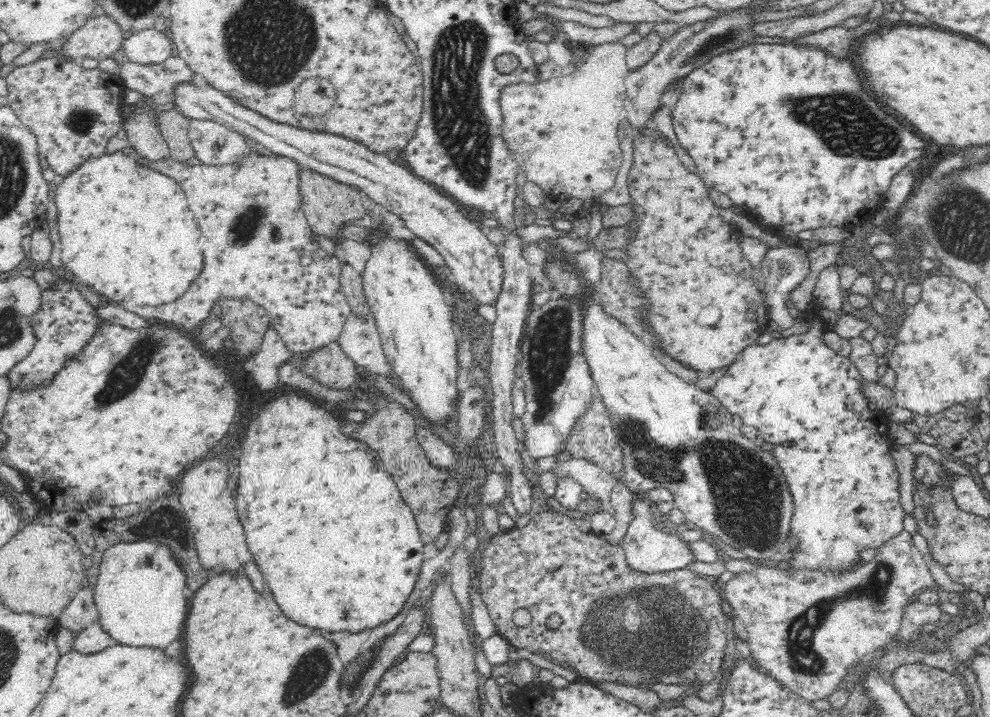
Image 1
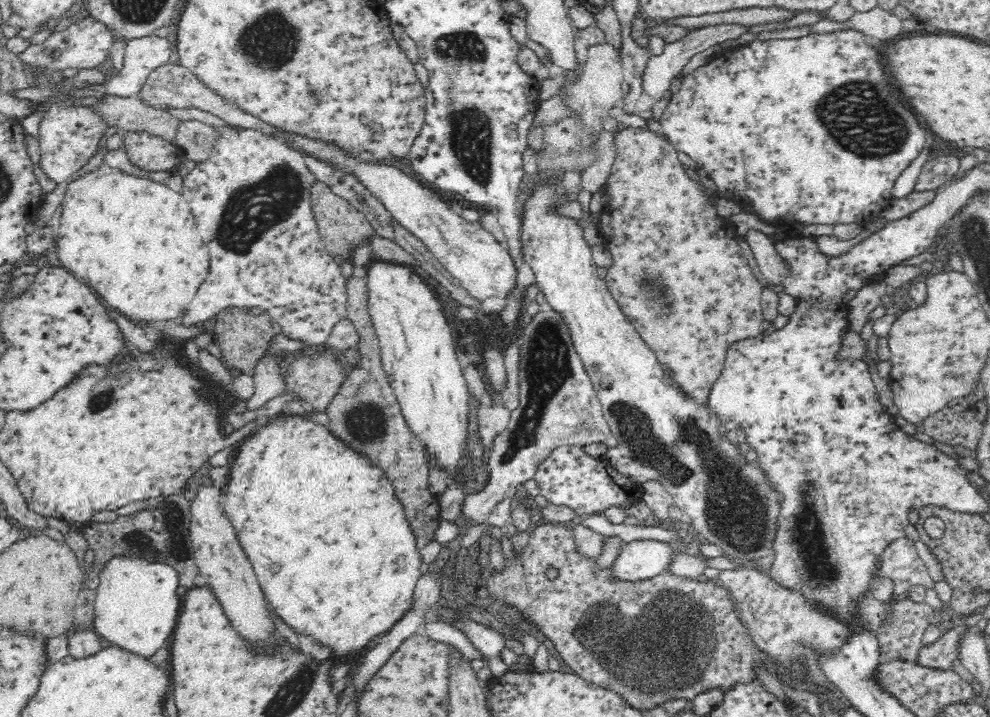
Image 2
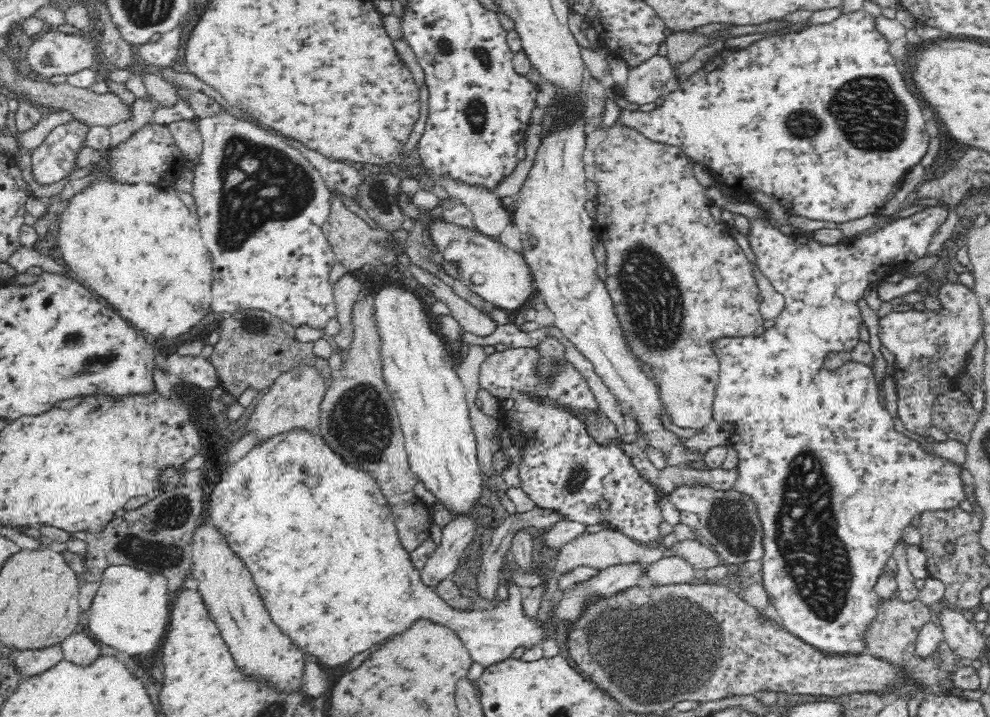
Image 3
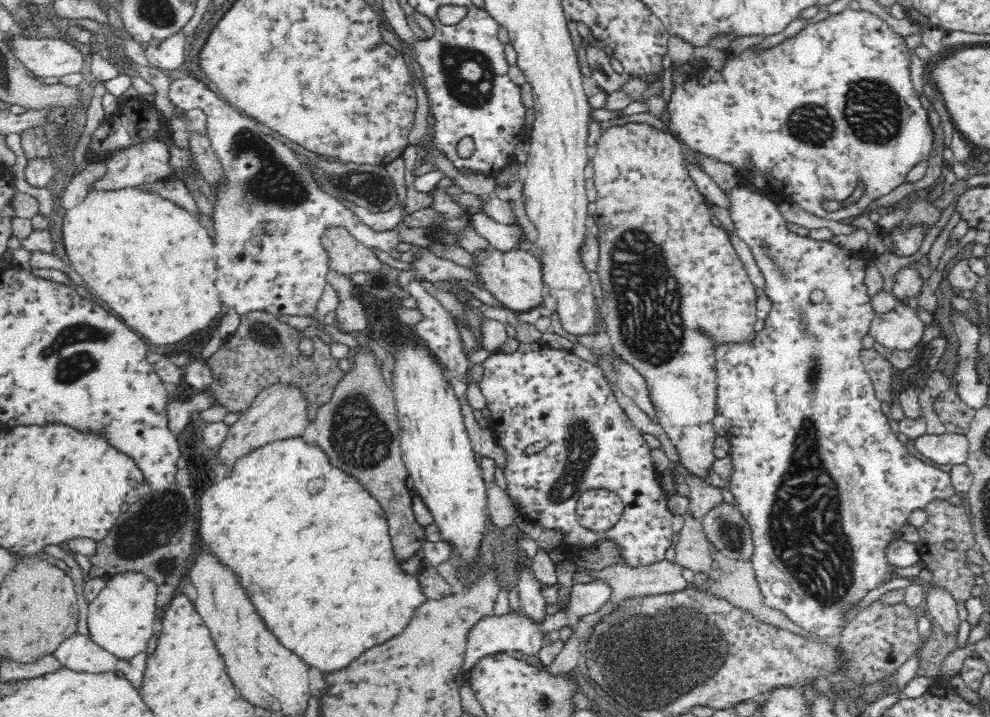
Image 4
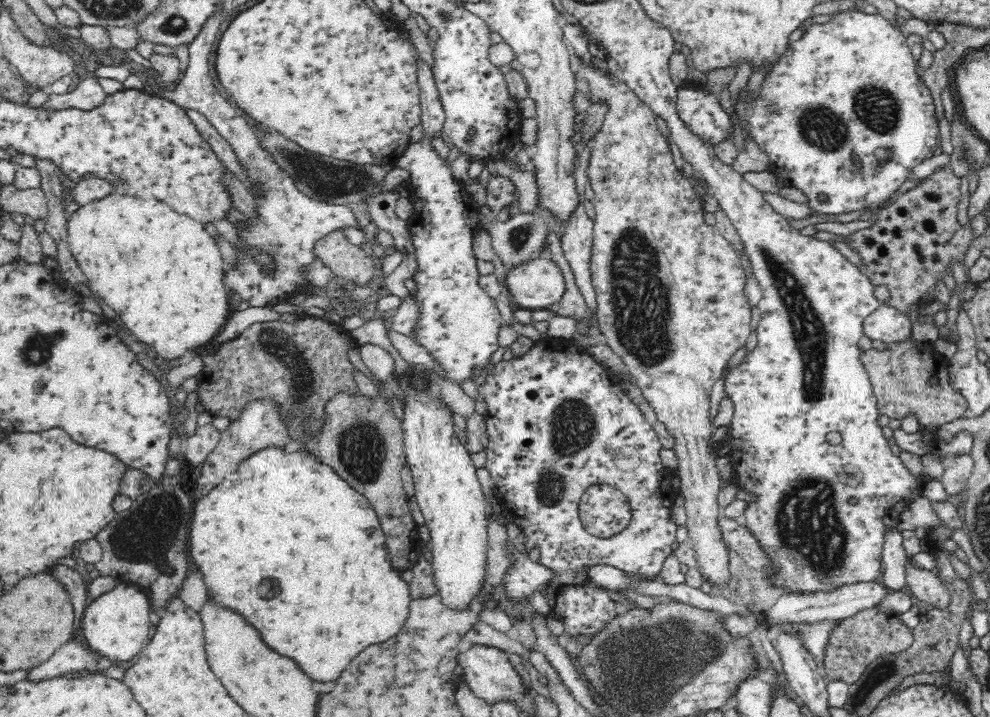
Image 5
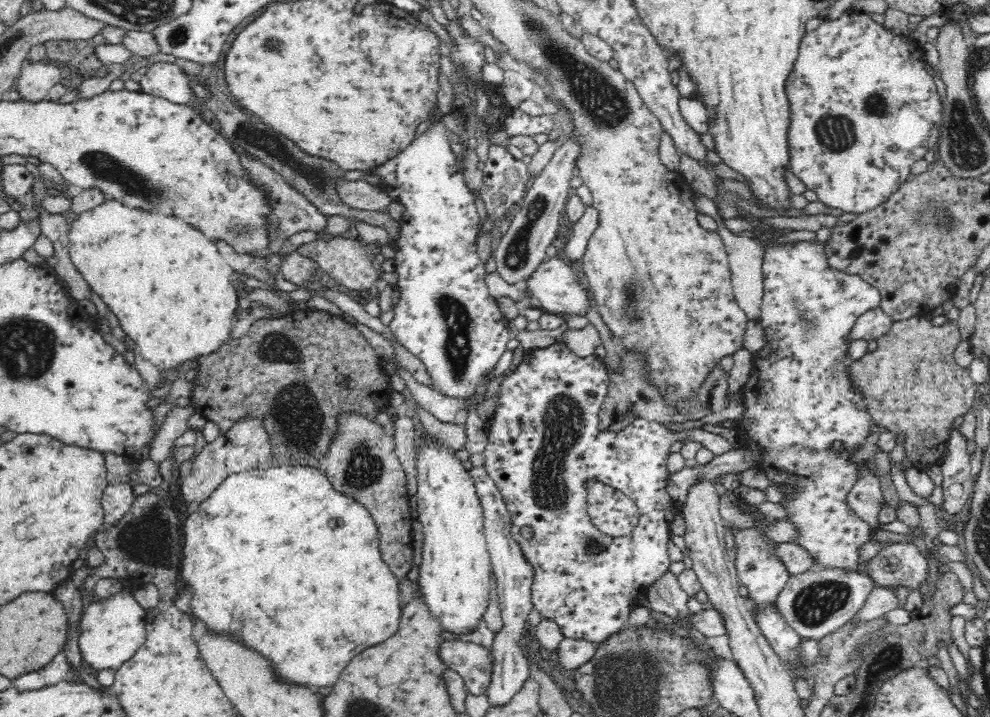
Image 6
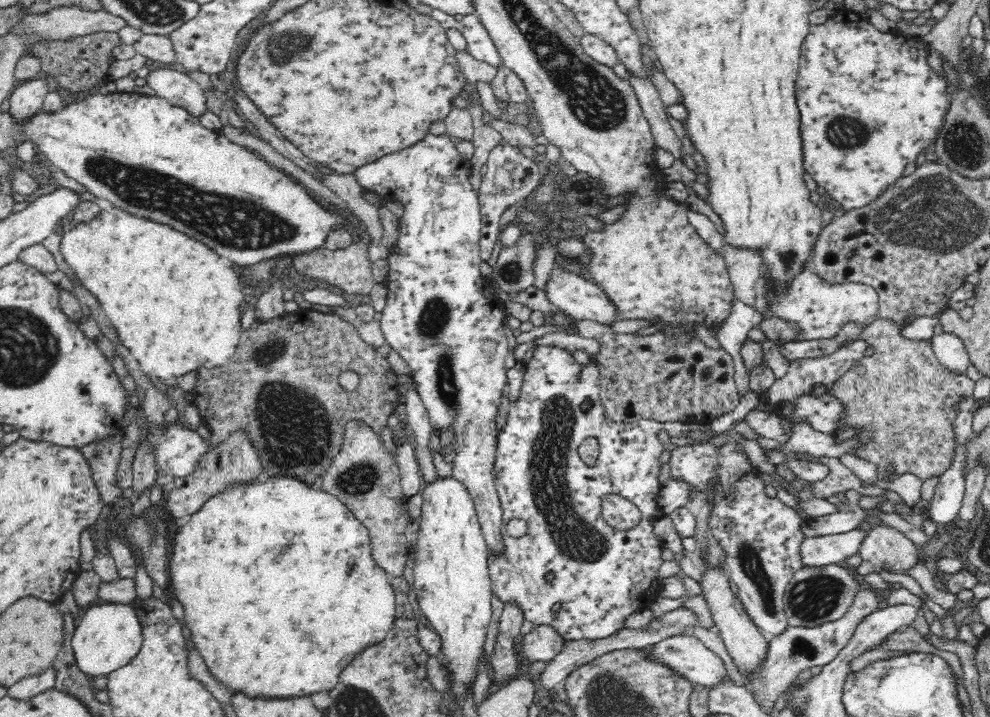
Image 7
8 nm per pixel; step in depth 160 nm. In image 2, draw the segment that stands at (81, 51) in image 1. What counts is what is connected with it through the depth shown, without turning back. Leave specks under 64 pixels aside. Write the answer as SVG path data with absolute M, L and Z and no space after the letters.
M88 16L83 20L70 25L62 32L55 32L50 35L40 45L31 45L26 50L17 54L17 57L27 63L31 67L40 67L46 70L52 70L59 73L64 68L89 69L92 67L100 67L100 63L104 62L110 56L110 48L116 41L116 35L107 24L100 22L98 19Z

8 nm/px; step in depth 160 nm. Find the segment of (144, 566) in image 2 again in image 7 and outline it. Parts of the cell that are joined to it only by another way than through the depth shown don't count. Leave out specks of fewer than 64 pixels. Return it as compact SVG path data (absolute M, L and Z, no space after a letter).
M134 602L94 605L83 613L71 640L80 671L94 677L107 675L126 666L138 654L143 643L143 623L140 622L139 614L136 614Z

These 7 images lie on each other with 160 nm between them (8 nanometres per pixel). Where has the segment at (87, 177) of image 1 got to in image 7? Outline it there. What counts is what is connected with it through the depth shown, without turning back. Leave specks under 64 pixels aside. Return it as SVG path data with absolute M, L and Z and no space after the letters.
M117 207L112 208L112 210L102 210L90 222L74 224L72 231L65 233L61 240L60 252L64 260L76 273L80 283L88 288L97 300L100 300L100 304L102 304L104 312L108 314L110 322L116 326L120 339L124 342L123 345L130 350L132 358L139 362L140 369L146 376L154 376L162 380L171 376L186 375L192 370L197 370L200 365L212 369L228 362L236 352L240 335L244 331L241 325L243 311L240 308L242 308L242 300L244 300L245 291L248 287L240 274L234 270L231 260L216 254L212 247L196 240L196 238L188 238L188 234L182 234L182 232L174 230L168 224L160 224L160 222L153 222L148 218L140 218Z

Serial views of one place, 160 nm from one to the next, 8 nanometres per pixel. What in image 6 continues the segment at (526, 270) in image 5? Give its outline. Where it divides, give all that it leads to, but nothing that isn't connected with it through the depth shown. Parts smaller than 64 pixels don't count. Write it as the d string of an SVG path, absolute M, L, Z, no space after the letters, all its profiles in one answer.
M554 257L544 259L532 272L530 278L521 282L521 287L529 294L532 304L542 311L552 313L580 314L590 306L586 290L578 283L576 266L567 265Z

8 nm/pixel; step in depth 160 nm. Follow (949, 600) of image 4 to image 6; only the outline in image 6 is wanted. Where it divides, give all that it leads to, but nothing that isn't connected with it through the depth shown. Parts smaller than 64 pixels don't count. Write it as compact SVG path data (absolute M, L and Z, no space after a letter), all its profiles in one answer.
M892 542L876 558L866 561L865 573L872 577L878 586L894 588L898 585L920 590L928 582L928 560L922 551L911 542Z

